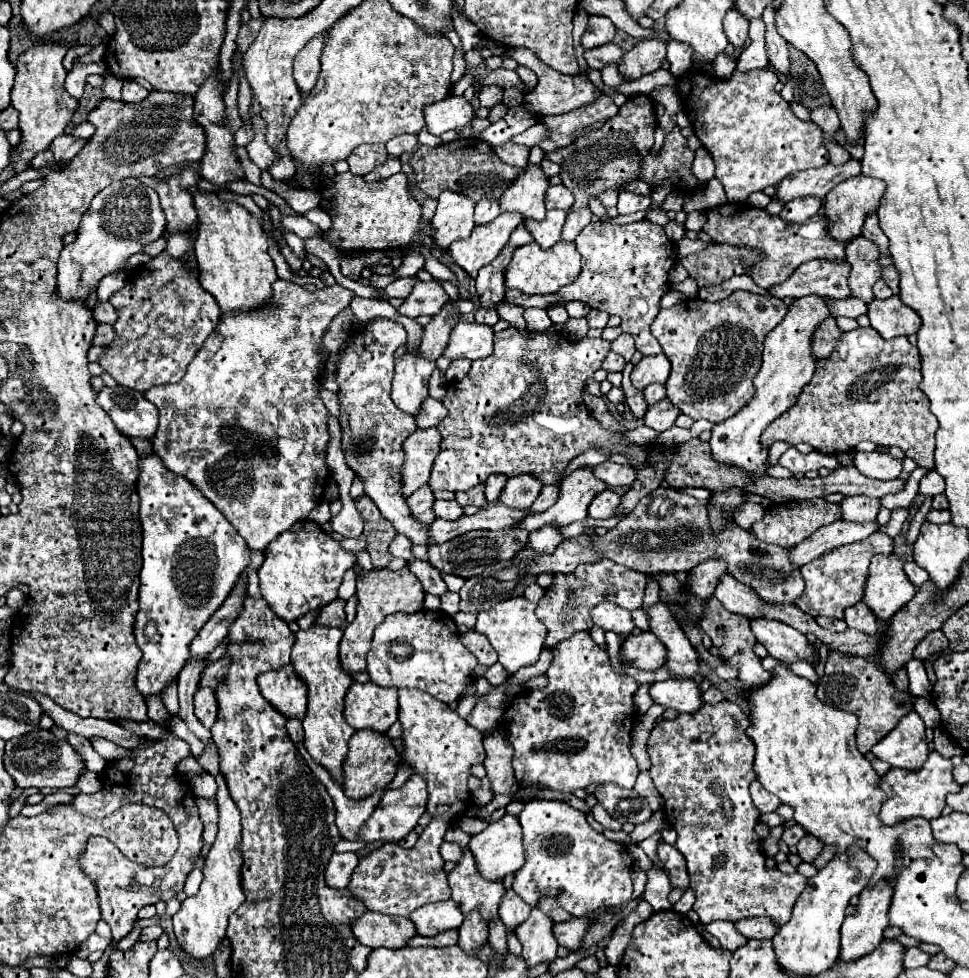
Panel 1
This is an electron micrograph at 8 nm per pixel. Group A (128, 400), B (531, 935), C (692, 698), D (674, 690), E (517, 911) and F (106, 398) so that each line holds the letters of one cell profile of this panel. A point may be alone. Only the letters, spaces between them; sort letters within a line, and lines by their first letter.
A F
B
C D
E

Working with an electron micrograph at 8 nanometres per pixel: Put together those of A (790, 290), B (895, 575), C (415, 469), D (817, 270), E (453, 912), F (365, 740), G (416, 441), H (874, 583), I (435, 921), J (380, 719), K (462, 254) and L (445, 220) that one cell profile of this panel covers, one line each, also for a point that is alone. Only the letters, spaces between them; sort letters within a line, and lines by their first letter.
A D
B H
C G
E I
F
J
K
L

